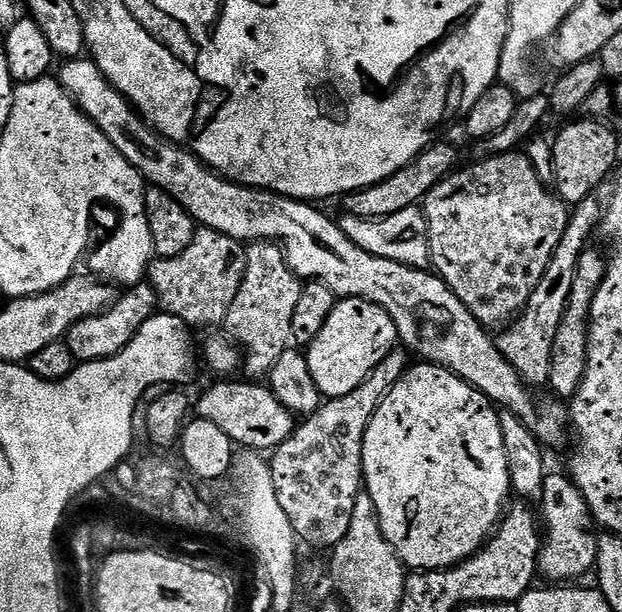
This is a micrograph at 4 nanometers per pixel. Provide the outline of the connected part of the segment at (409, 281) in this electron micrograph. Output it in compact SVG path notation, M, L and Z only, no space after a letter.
M80 57L62 64L64 67L57 72L59 84L61 84L71 98L79 104L80 111L92 119L101 133L133 165L150 186L157 189L165 189L185 208L185 213L195 219L199 227L208 227L217 233L225 233L225 237L233 237L240 241L262 241L264 243L277 243L283 249L283 255L287 258L287 264L293 269L293 273L304 281L314 281L329 285L337 297L345 299L364 299L370 303L381 305L397 325L399 334L398 342L408 352L419 354L420 360L435 363L438 367L444 367L452 371L457 377L461 377L469 385L476 387L486 399L498 405L504 410L511 411L523 424L536 435L544 448L559 447L569 439L569 407L566 402L558 398L543 399L535 404L532 388L524 383L523 379L509 365L504 357L500 344L490 339L488 328L482 327L465 309L465 305L447 287L447 282L427 269L418 267L406 267L397 261L385 261L381 257L373 257L373 253L365 253L365 249L357 249L345 233L341 233L338 222L330 219L323 211L318 211L318 206L302 199L291 199L287 195L278 195L276 191L263 191L260 187L247 187L244 183L235 183L230 177L224 177L211 170L207 164L202 163L191 151L180 147L178 143L171 143L164 135L155 131L142 115L135 110L131 102L104 77L103 71L90 58Z

